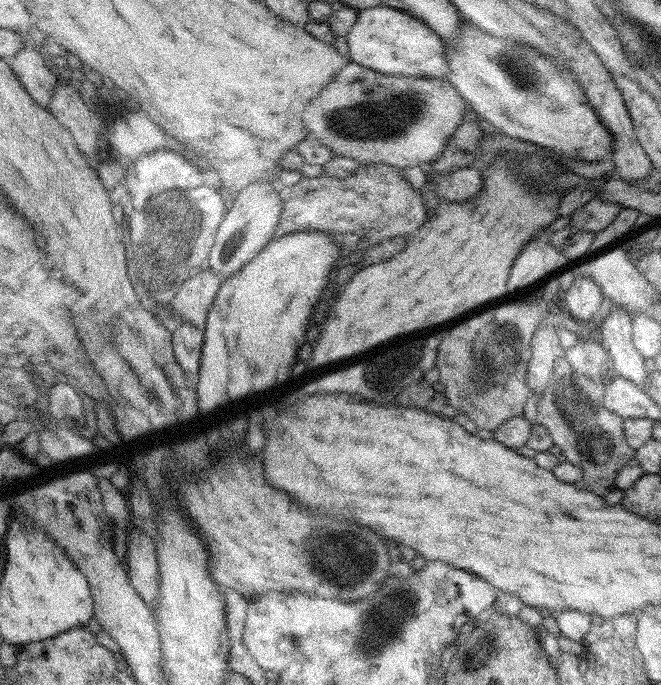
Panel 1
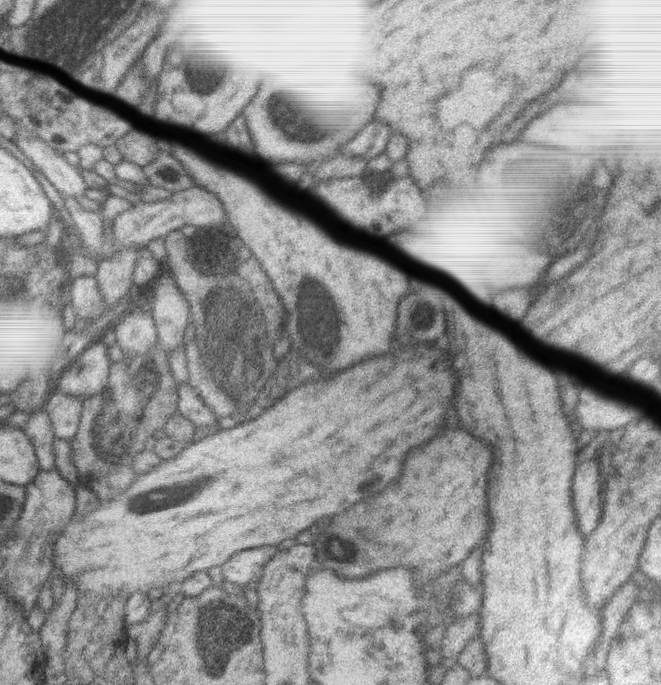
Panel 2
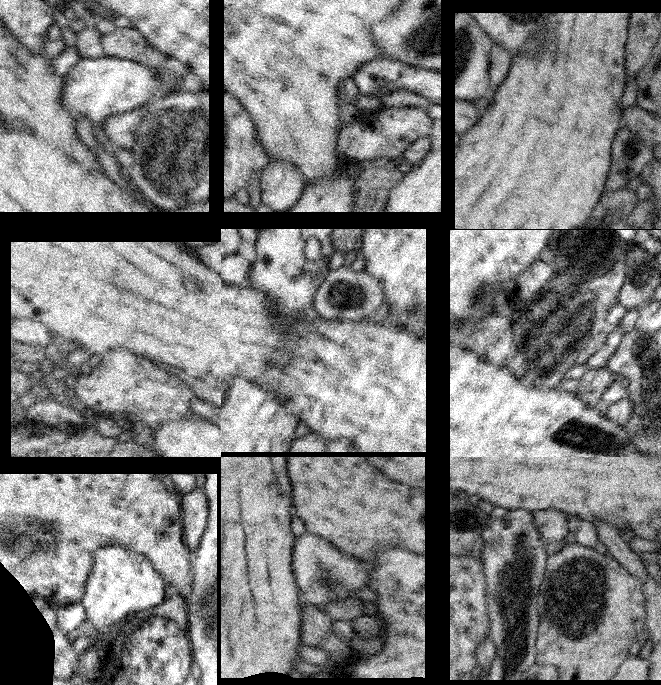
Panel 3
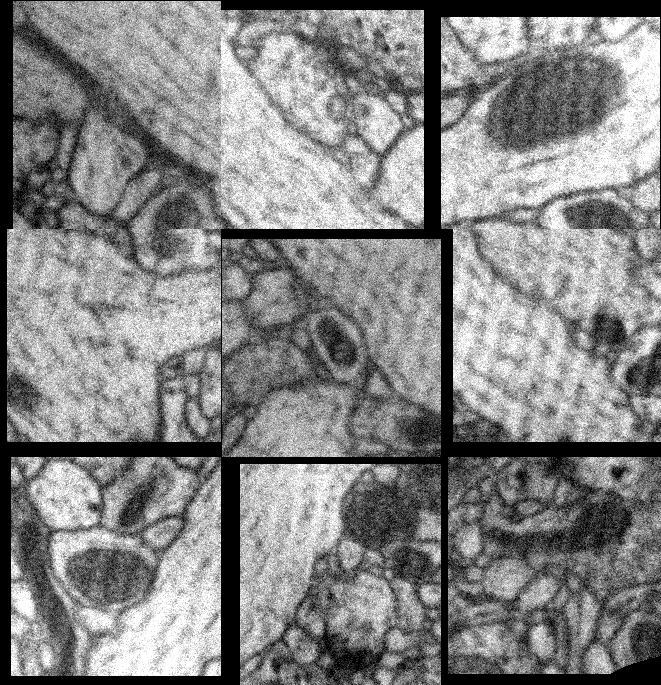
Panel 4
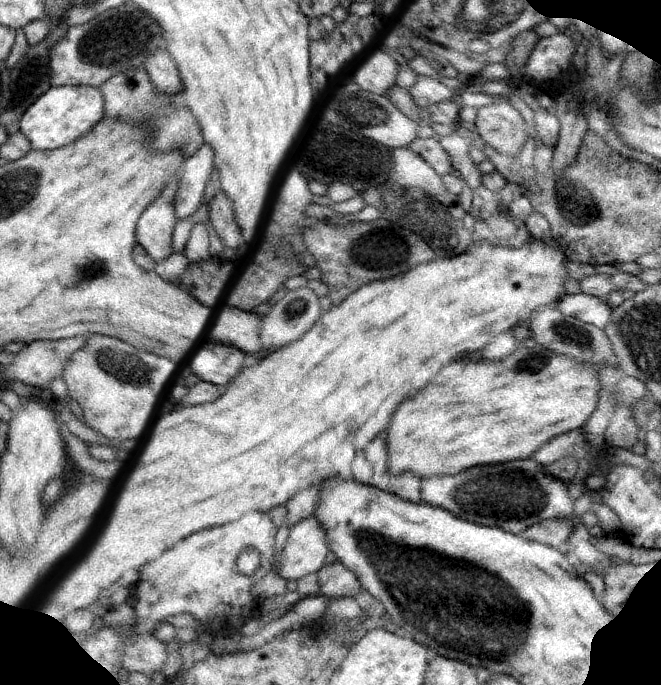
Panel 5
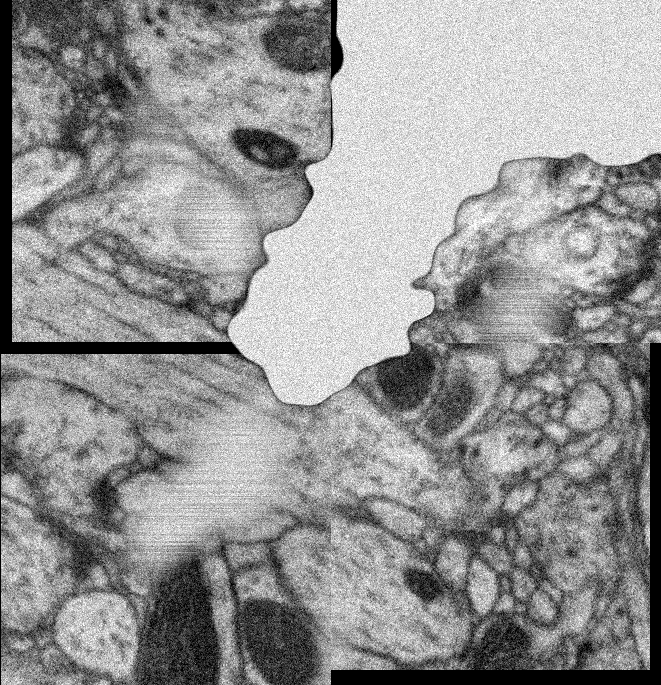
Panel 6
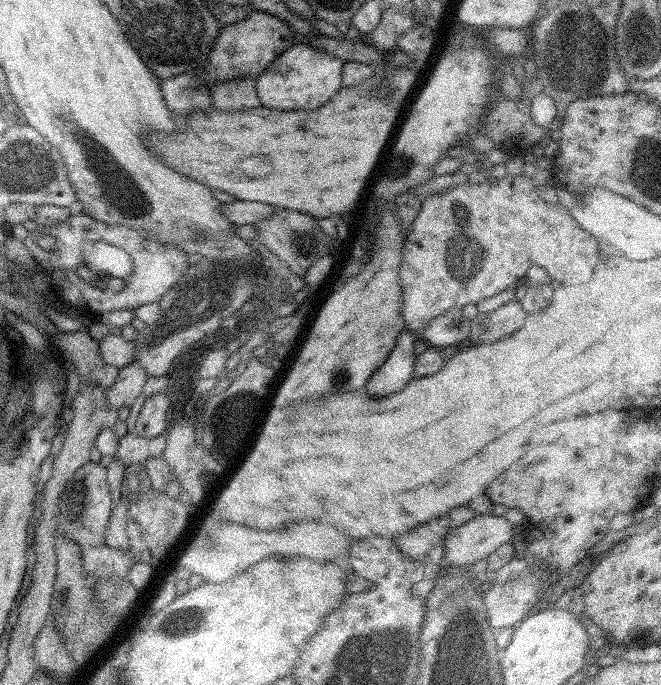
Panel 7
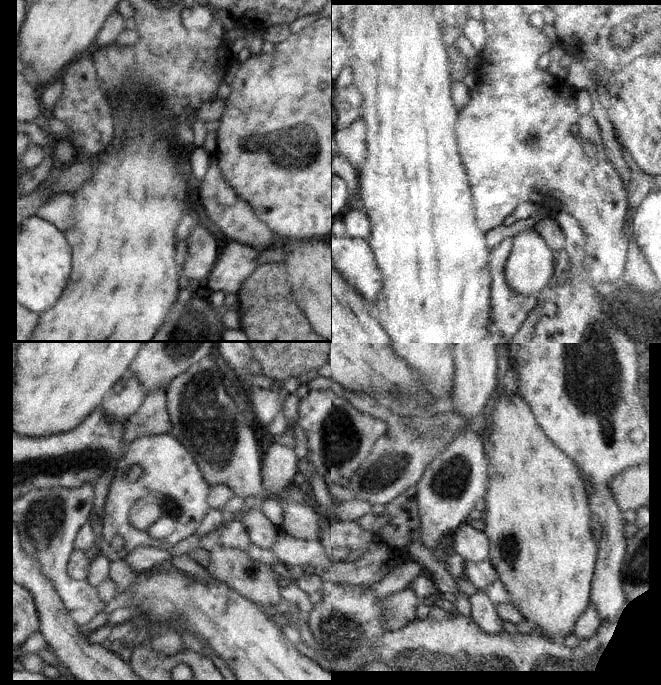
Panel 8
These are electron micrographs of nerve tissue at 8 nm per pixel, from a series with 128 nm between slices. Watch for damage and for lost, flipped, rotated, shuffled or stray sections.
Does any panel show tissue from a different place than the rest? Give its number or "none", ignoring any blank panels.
none

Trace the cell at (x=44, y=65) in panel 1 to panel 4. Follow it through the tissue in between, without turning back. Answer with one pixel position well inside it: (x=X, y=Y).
(x=21, y=147)

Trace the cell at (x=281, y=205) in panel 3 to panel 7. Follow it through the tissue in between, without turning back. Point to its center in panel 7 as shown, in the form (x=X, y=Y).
(x=449, y=329)

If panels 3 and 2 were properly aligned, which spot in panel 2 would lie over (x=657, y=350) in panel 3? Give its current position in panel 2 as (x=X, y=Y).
(x=131, y=396)

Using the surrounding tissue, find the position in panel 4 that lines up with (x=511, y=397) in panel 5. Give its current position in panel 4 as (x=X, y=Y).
(x=606, y=297)

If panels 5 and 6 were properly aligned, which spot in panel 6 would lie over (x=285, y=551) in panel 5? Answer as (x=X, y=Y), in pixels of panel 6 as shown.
(x=123, y=474)

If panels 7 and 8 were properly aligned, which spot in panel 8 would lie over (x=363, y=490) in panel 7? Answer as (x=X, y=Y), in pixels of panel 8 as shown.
(x=448, y=327)

